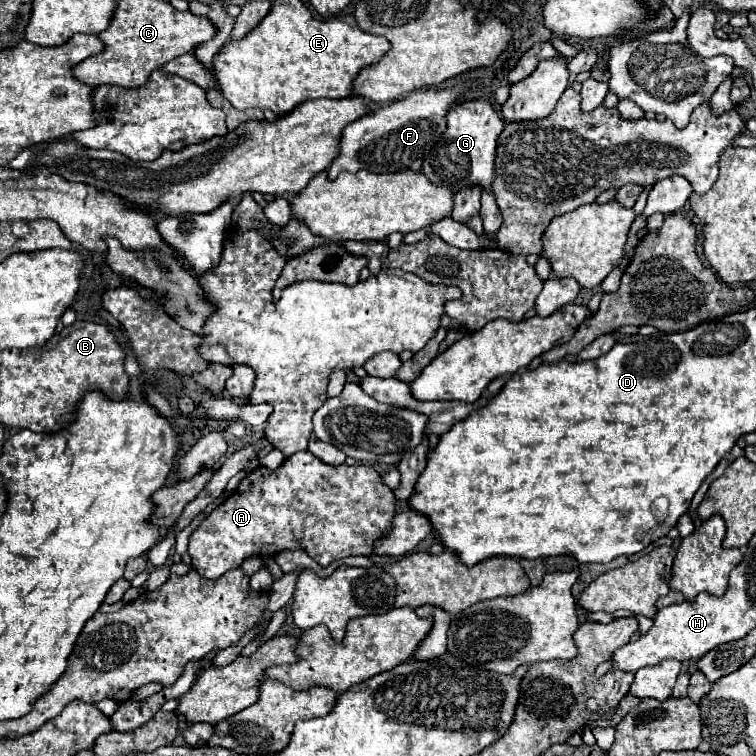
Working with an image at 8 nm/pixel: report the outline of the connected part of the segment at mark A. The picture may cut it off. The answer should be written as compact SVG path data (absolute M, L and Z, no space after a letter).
M299 451L285 459L277 469L257 467L245 479L241 479L235 493L231 493L217 509L213 509L199 527L191 531L189 555L193 569L207 577L217 579L225 571L241 567L241 563L251 557L273 557L283 549L303 549L321 567L349 557L349 555L373 555L373 541L379 539L389 527L395 515L393 491L381 481L381 475L369 465L327 465L309 451Z

